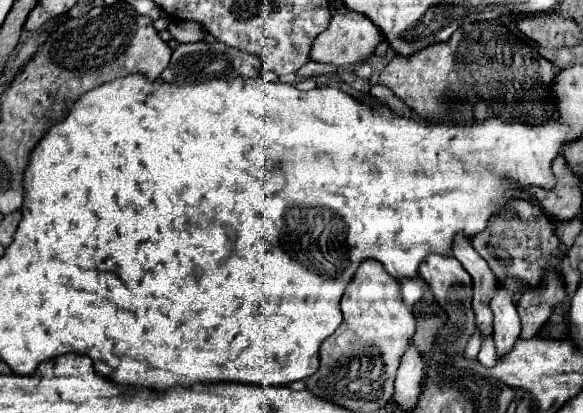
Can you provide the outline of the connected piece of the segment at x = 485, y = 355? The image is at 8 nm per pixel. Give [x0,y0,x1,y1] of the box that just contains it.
[477,335,497,367]

